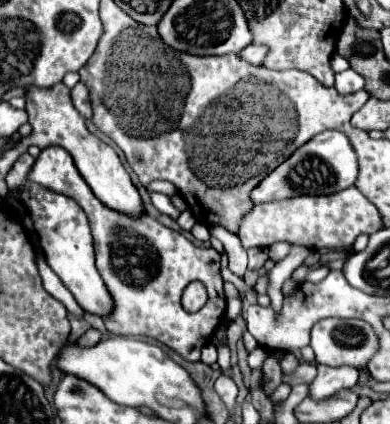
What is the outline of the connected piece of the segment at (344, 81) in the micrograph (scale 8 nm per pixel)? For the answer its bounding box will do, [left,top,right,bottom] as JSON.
[335,68,365,94]

